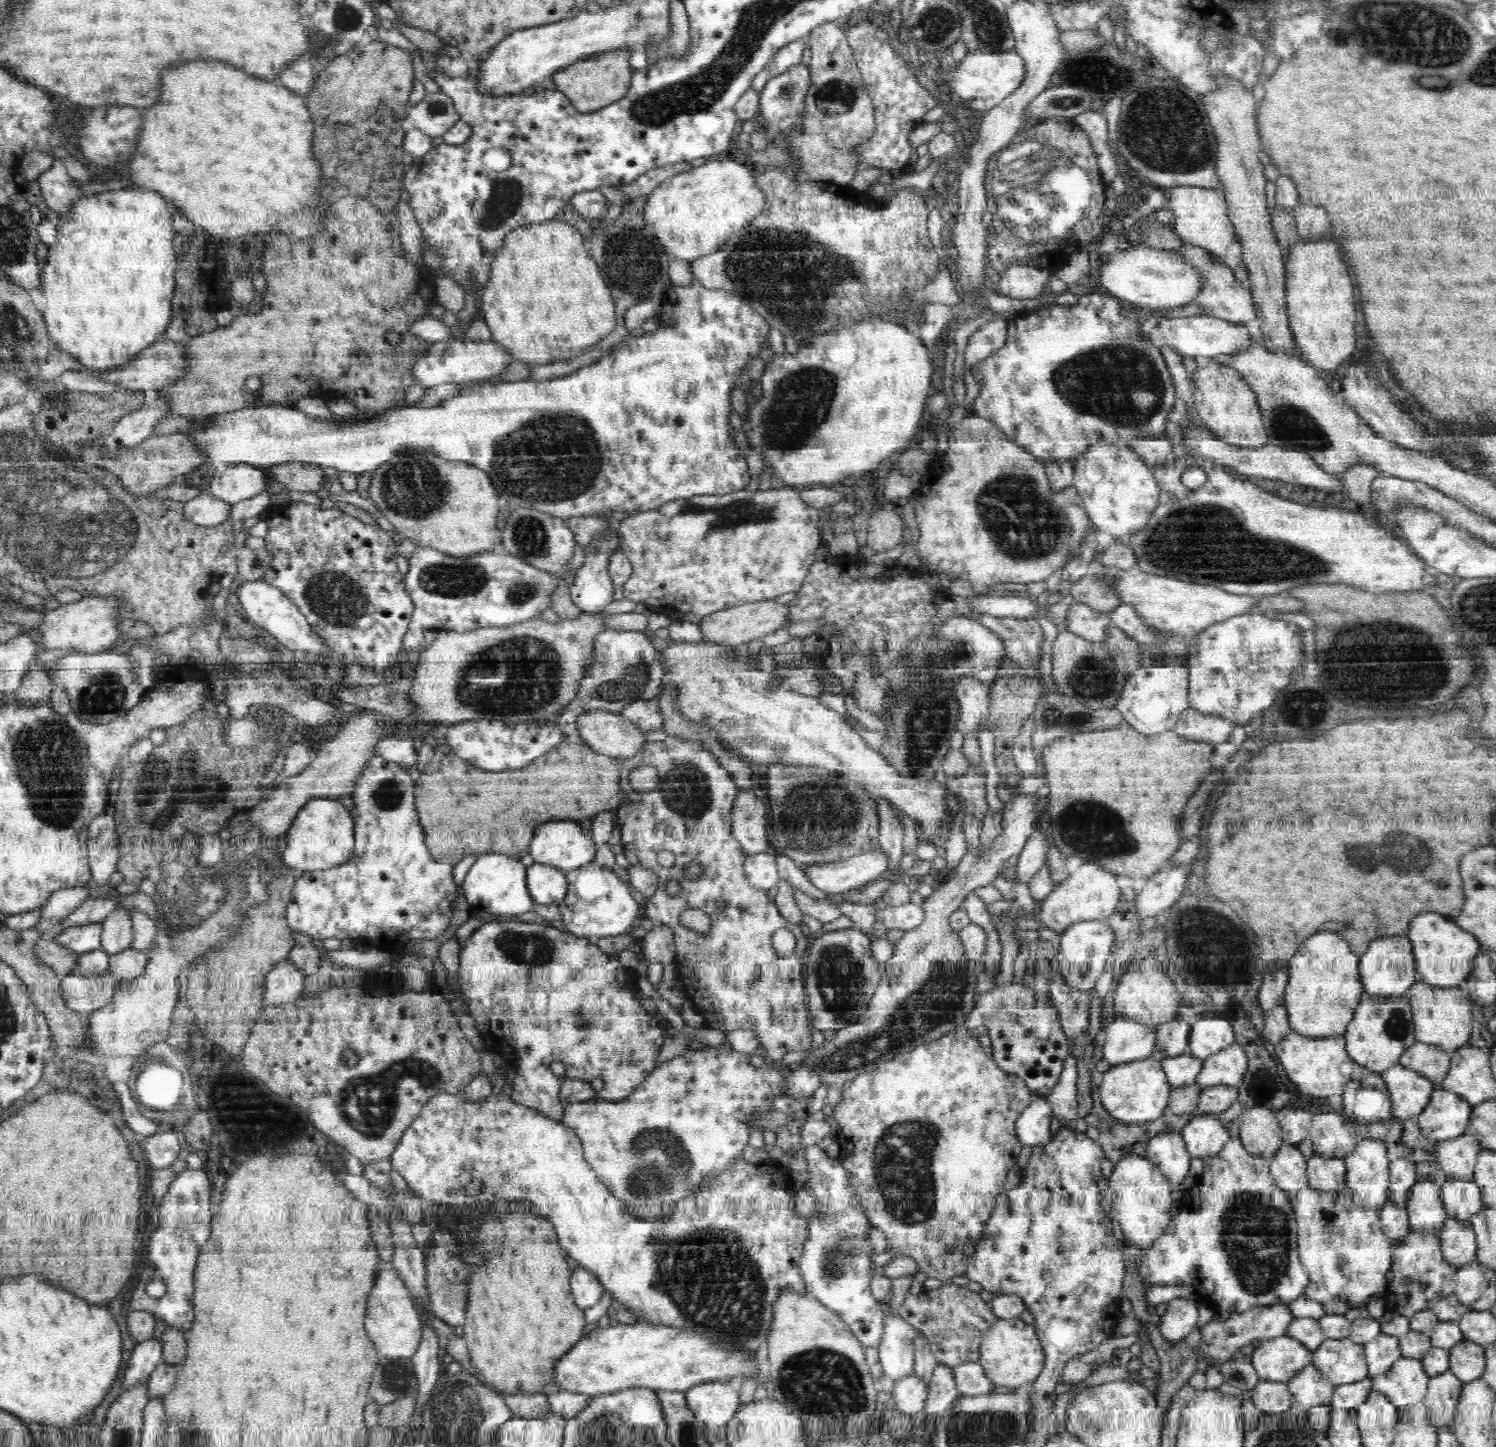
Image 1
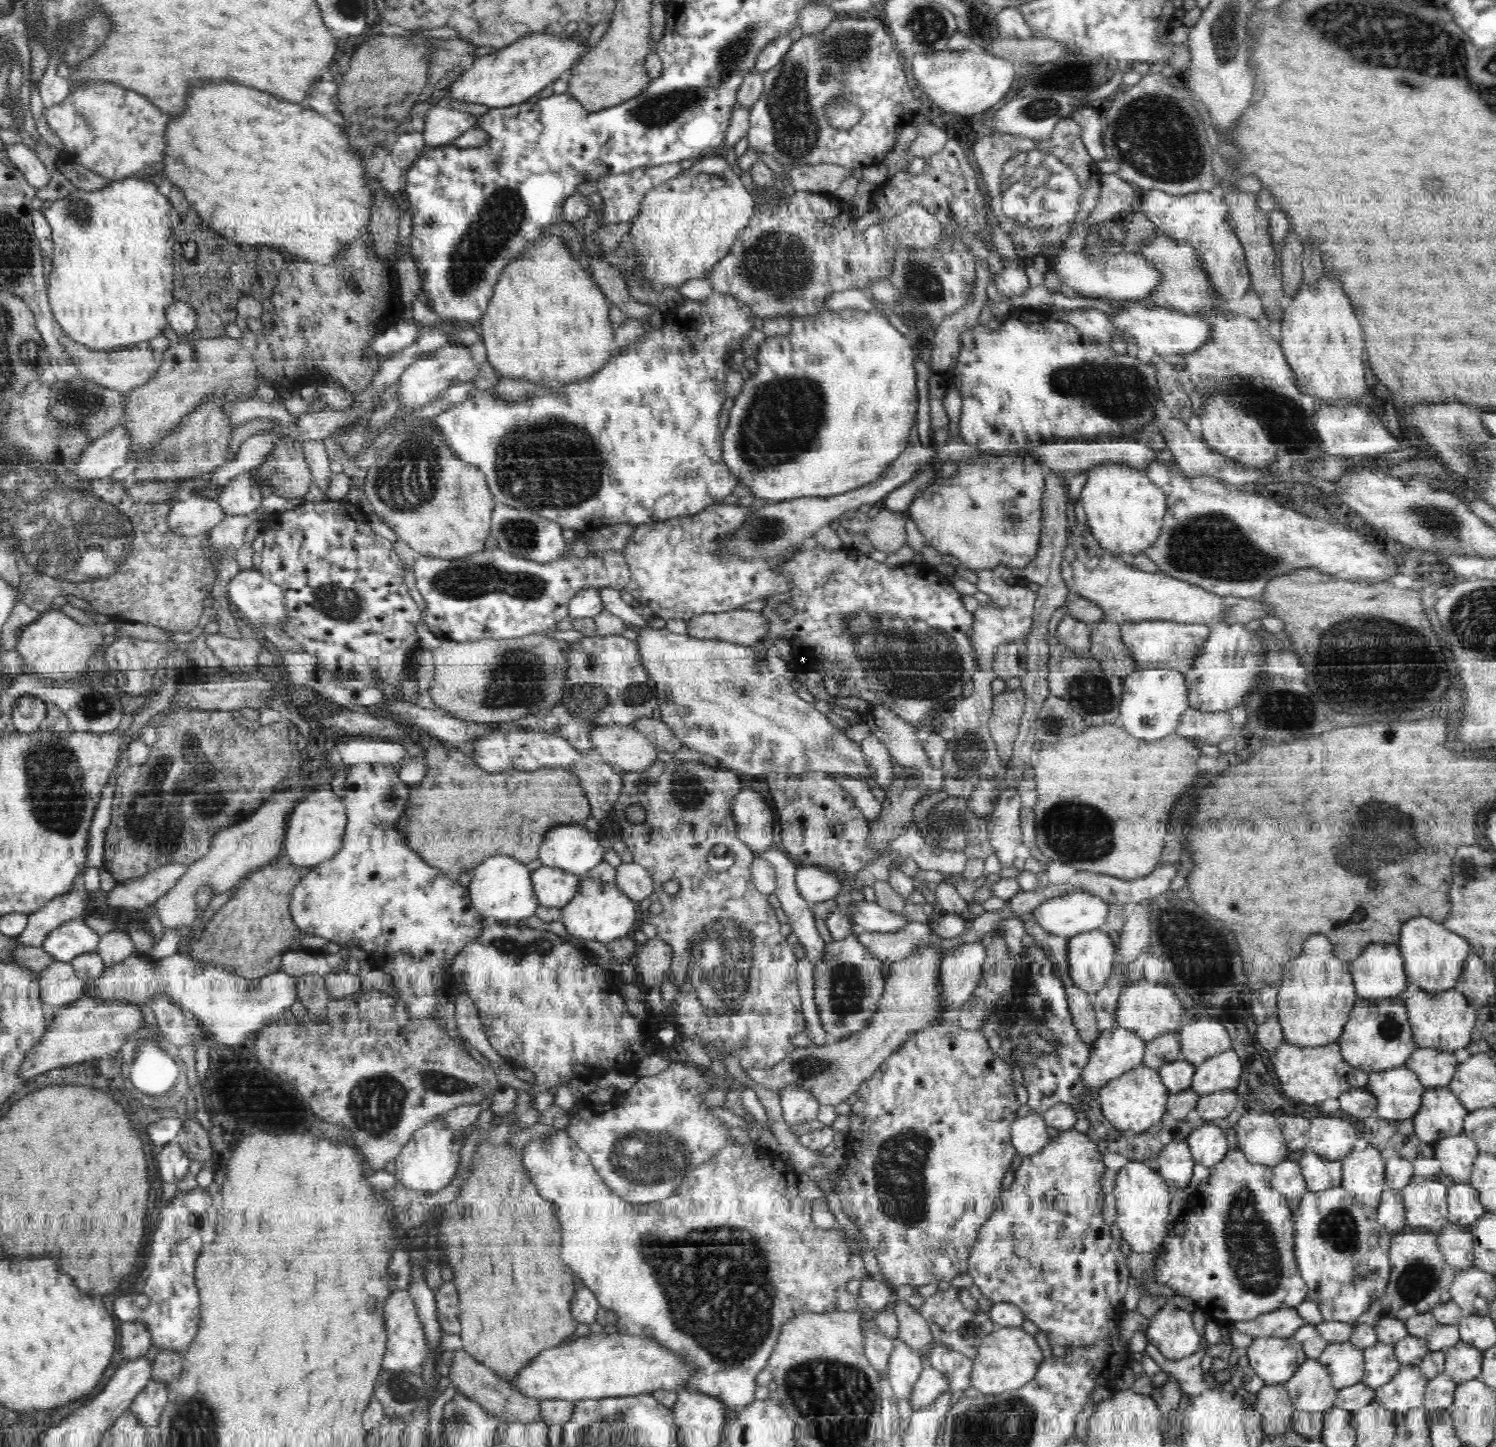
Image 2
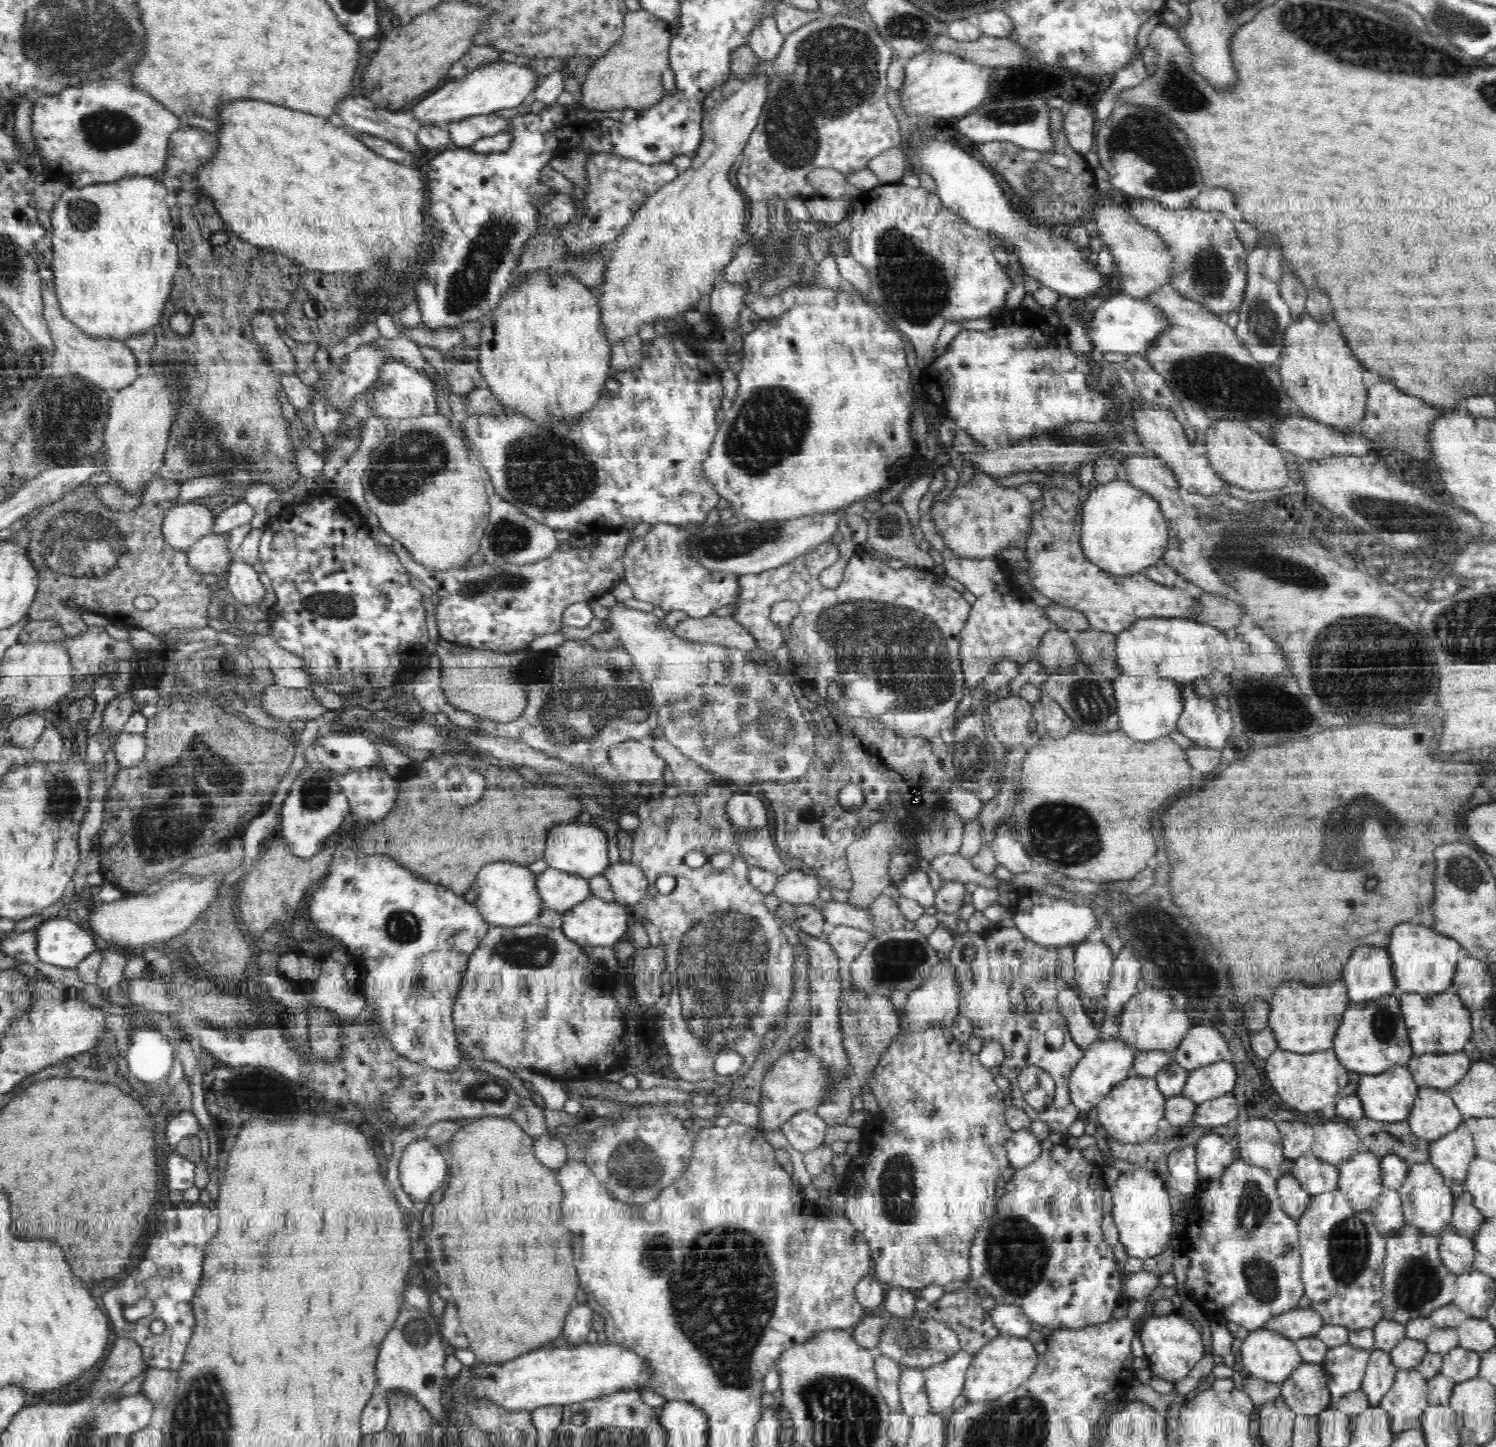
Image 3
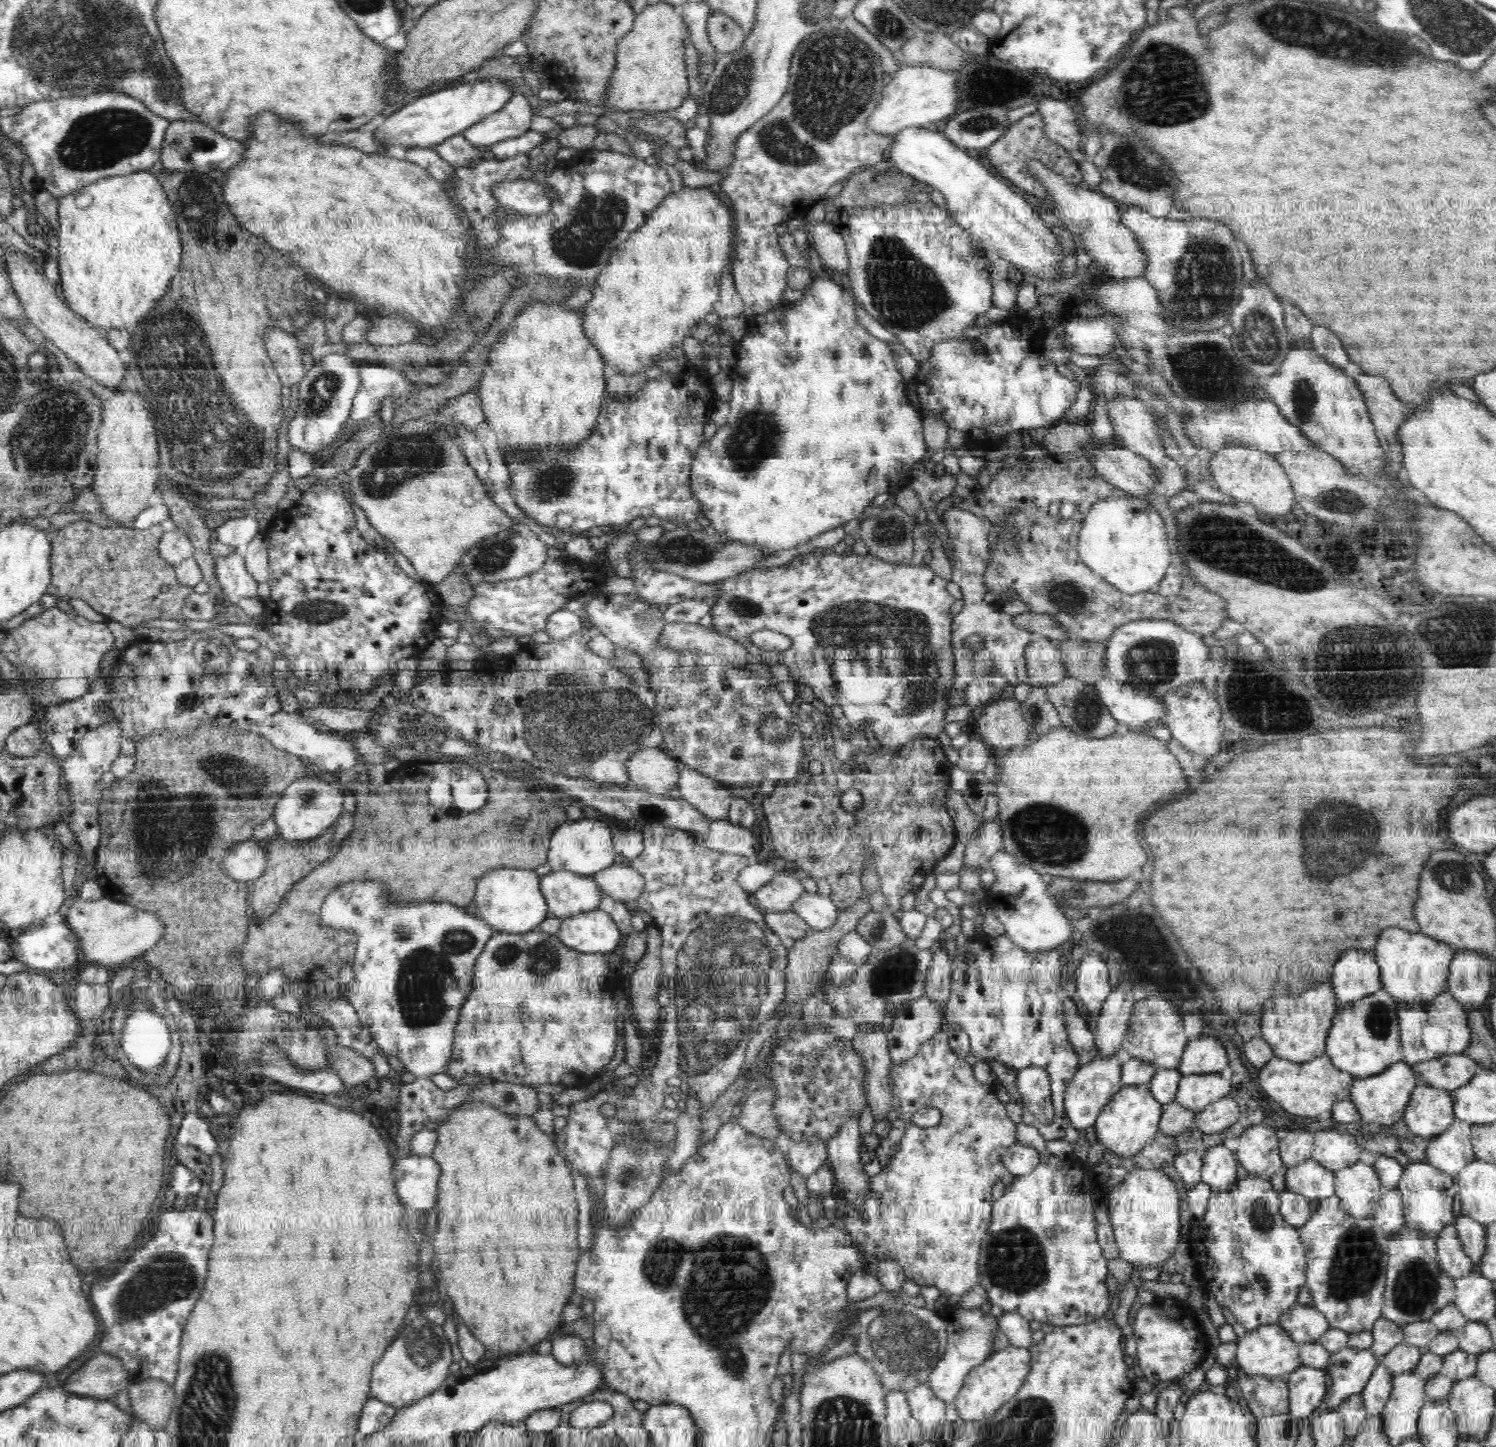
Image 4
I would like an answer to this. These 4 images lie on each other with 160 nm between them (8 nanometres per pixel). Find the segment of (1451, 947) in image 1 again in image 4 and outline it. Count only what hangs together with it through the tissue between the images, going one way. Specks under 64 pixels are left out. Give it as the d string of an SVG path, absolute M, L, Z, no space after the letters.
M1390 927L1381 932L1372 951L1380 966L1381 988L1398 1003L1429 1003L1437 994L1447 990L1449 966L1456 951L1449 943L1430 938L1421 931Z

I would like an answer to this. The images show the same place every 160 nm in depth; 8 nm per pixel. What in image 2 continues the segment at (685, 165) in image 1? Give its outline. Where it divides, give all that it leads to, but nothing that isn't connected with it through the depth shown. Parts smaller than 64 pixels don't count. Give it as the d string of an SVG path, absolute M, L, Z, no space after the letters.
M670 163L666 165L651 166L646 168L634 169L633 172L624 174L614 174L599 178L596 181L596 192L602 196L601 225L618 224L618 222L630 222L638 214L639 206L645 194L655 186L660 186L665 180L674 178L683 169L680 163Z

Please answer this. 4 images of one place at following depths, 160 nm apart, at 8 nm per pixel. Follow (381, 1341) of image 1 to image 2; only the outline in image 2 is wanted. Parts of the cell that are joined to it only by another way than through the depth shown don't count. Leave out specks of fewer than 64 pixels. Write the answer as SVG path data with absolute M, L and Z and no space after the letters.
M396 1290L386 1306L384 1306L384 1316L386 1322L383 1322L384 1330L387 1334L387 1346L382 1361L383 1370L402 1371L410 1370L418 1376L422 1375L422 1362L429 1356L429 1342L422 1327L422 1321L418 1319L418 1309L414 1305L414 1299L410 1293L404 1290Z

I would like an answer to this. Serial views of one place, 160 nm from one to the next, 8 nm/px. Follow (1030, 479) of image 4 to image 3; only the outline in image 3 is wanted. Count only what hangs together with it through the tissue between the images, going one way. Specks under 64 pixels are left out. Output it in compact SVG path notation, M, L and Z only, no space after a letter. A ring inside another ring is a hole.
M1076 469L1071 473L1060 473L1060 471L1052 471L1047 473L1047 480L1045 484L1041 484L1042 498L1046 500L1048 496L1054 498L1054 504L1062 504L1062 508L1066 512L1038 512L1034 515L1032 524L1033 534L1029 538L1026 545L1025 559L1029 562L1029 569L1027 570L1032 585L1033 592L1041 594L1049 598L1052 603L1077 610L1086 615L1089 622L1089 629L1100 630L1102 632L1109 632L1110 634L1117 634L1122 632L1125 628L1132 625L1134 621L1141 618L1152 618L1152 616L1162 616L1162 618L1174 618L1174 616L1182 616L1186 612L1192 612L1194 604L1198 606L1198 600L1194 602L1192 593L1188 594L1186 589L1182 588L1166 588L1165 584L1154 582L1150 580L1144 573L1136 572L1131 576L1118 576L1117 574L1110 574L1109 571L1102 570L1096 563L1090 562L1084 555L1084 549L1081 546L1081 522L1083 519L1083 503L1092 488L1096 486L1095 483L1090 482L1088 490L1080 487L1078 481L1079 470ZM1056 526L1070 526L1070 530L1052 530Z

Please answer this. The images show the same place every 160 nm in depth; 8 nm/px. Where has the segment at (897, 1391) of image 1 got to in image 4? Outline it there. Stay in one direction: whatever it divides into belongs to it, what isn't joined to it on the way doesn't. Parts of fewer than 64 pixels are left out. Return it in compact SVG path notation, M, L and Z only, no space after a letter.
M954 1300L936 1313L949 1323L949 1345L944 1357L931 1370L927 1384L938 1398L950 1403L957 1397L970 1371L994 1353L994 1334L999 1330L998 1321L991 1313L984 1314L979 1308L962 1307L958 1301L954 1303Z

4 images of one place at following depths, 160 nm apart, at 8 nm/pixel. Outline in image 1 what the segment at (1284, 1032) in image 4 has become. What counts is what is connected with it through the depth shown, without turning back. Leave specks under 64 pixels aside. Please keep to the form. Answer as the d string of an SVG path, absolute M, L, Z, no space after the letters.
M1318 932L1306 938L1297 948L1296 954L1288 962L1288 982L1282 1004L1288 1010L1291 1032L1308 1035L1310 1038L1328 1038L1331 1035L1344 1035L1352 1022L1356 1007L1365 987L1361 983L1360 955L1354 953L1346 939L1332 932Z

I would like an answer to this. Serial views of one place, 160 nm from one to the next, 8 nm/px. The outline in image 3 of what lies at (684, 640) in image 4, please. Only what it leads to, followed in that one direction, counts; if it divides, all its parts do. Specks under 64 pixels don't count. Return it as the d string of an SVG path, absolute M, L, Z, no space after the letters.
M708 615L704 618L688 617L671 628L673 633L692 642L717 643L720 646L737 647L754 653L757 642L752 633L730 615L716 617Z

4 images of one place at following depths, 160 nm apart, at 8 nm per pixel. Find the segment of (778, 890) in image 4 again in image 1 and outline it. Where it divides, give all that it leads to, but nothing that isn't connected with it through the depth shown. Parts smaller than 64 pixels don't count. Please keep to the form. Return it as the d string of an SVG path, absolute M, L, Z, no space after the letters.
M878 848L872 852L814 866L808 871L803 871L818 890L828 894L838 894L862 888L889 875L888 861L885 851Z

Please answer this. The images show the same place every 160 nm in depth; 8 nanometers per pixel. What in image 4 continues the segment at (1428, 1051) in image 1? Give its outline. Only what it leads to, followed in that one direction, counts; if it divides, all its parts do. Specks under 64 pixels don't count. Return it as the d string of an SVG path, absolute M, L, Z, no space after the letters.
M1463 1053L1444 1054L1415 1063L1411 1069L1418 1085L1451 1091L1464 1086L1480 1070L1476 1064L1473 1058Z

